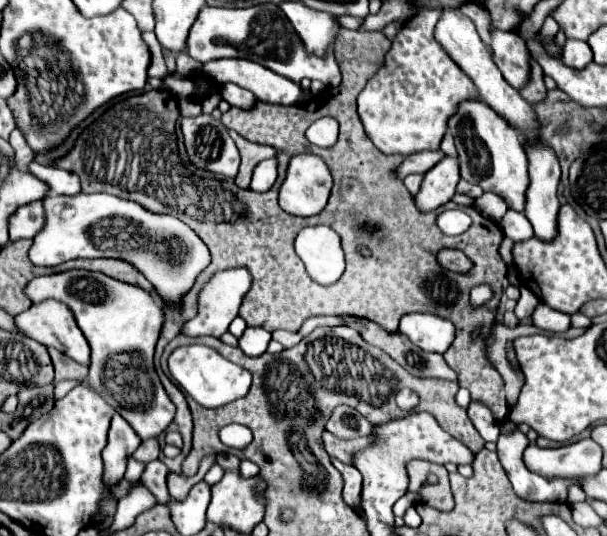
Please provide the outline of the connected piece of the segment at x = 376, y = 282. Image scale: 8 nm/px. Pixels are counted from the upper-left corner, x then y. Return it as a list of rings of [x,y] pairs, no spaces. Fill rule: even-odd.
[[[341,29],[339,43],[335,43],[335,59],[343,75],[339,87],[329,87],[327,91],[311,97],[303,105],[283,107],[259,101],[251,111],[231,107],[227,113],[223,113],[223,123],[227,129],[237,131],[249,141],[277,147],[279,177],[267,193],[239,189],[227,179],[199,179],[189,171],[185,171],[185,179],[165,179],[165,165],[169,171],[171,167],[173,171],[177,167],[183,169],[183,165],[173,159],[167,159],[163,163],[161,175],[161,169],[157,169],[155,165],[155,153],[161,153],[161,145],[163,157],[179,155],[175,123],[171,123],[171,119],[159,119],[159,115],[179,115],[179,111],[177,107],[163,107],[157,111],[151,109],[147,113],[147,99],[175,99],[167,91],[145,91],[113,103],[87,129],[81,131],[81,135],[75,139],[73,149],[65,157],[59,157],[55,165],[77,173],[81,177],[83,193],[109,193],[121,199],[137,201],[151,213],[175,215],[177,219],[193,227],[193,231],[211,251],[211,263],[207,265],[207,271],[203,271],[201,283],[205,283],[215,271],[237,265],[247,267],[253,275],[253,287],[241,303],[239,316],[245,319],[249,327],[263,327],[267,331],[293,329],[301,327],[303,319],[309,317],[348,315],[379,319],[379,325],[395,331],[399,319],[405,313],[413,311],[433,313],[453,321],[457,331],[455,341],[445,351],[445,361],[457,371],[459,385],[469,389],[471,399],[487,405],[497,421],[505,421],[509,417],[509,405],[505,399],[503,380],[485,355],[485,343],[495,325],[503,279],[507,273],[505,263],[497,253],[503,231],[493,219],[483,217],[471,205],[457,205],[449,201],[433,211],[421,211],[415,205],[415,197],[391,173],[403,161],[403,155],[385,155],[377,151],[371,139],[367,139],[357,115],[357,95],[363,91],[369,77],[373,77],[383,65],[383,57],[389,47],[391,41],[381,31]],[[325,115],[331,115],[339,121],[339,141],[335,143],[335,147],[329,149],[315,147],[305,137],[307,127]],[[119,141],[125,141],[125,147],[145,147],[153,155],[143,155],[143,165],[137,167],[137,173],[113,177],[111,171],[115,169],[119,159]],[[299,153],[313,153],[321,157],[333,175],[331,197],[325,209],[313,217],[295,217],[285,213],[277,205],[277,193],[285,179],[289,161],[293,159],[293,155]],[[185,181],[191,181],[191,185],[185,185]],[[231,189],[235,193],[235,199],[231,199]],[[451,207],[465,209],[465,213],[473,217],[471,227],[457,237],[443,235],[435,225],[435,217],[443,209]],[[319,223],[327,223],[329,227],[333,227],[333,231],[337,231],[337,235],[341,237],[345,249],[347,269],[341,279],[333,283],[333,287],[321,287],[319,283],[311,281],[305,273],[303,261],[293,249],[297,233],[307,225]],[[441,249],[463,251],[471,259],[473,269],[469,273],[455,273],[441,267],[437,261],[437,253]],[[477,283],[489,283],[493,287],[493,299],[479,309],[471,307],[469,303],[469,289]],[[477,327],[481,329],[481,335],[473,339],[473,331]]]

